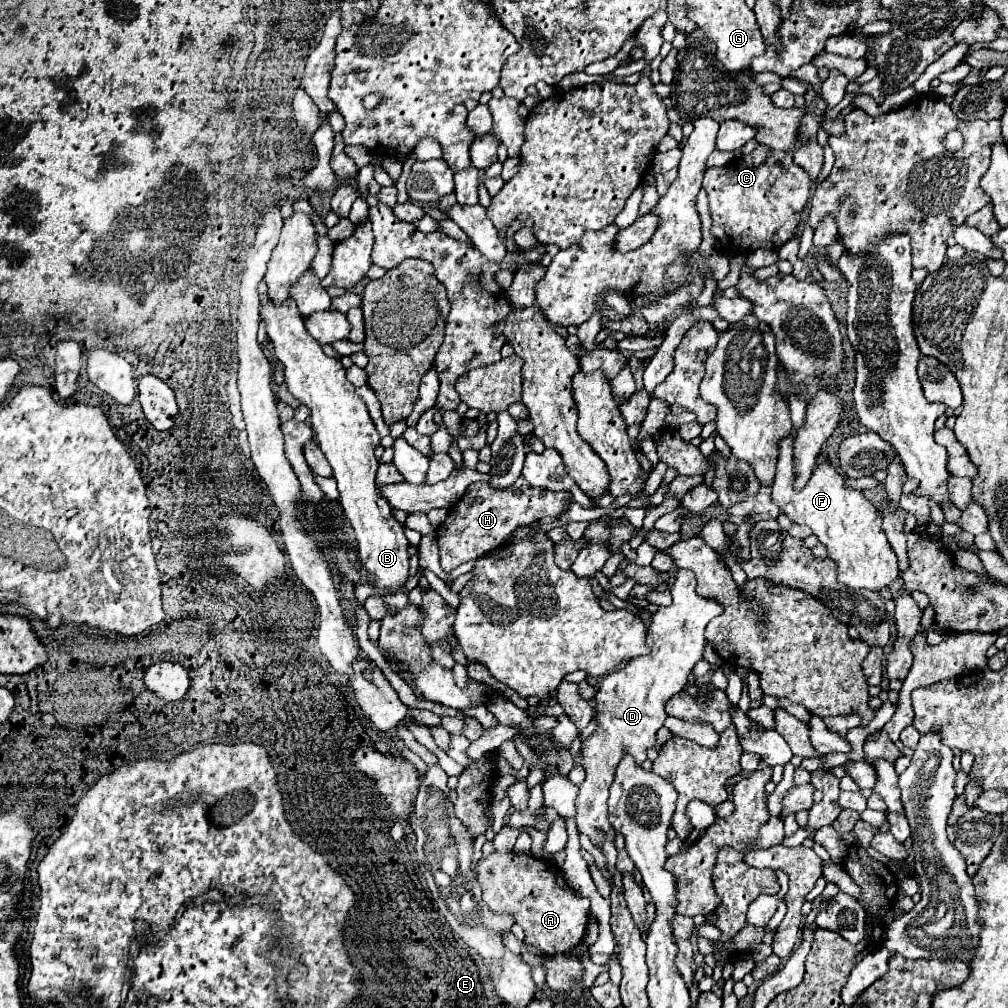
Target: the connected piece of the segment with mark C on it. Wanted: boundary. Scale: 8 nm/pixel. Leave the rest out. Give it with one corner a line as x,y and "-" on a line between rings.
758,145
752,153
744,157
736,157
730,165
720,169
706,169
702,187
708,193
710,213
712,213
712,235
716,239
730,239
732,243
738,241
742,253
754,249
780,249
802,223
802,213
808,209
810,199
810,179
808,175
792,161
792,151
776,151
766,145

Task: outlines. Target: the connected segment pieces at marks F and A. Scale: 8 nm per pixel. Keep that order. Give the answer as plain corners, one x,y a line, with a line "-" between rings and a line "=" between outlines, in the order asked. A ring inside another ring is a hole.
794,435
778,441
778,471
772,485
774,503
794,523
808,525
820,543
828,549
830,559
838,563
838,581
848,587
864,587
878,591
888,587
898,577
898,559
888,547
886,533
882,529
882,513
876,505
858,489
846,485
846,475
840,473
830,459
818,459
810,481
800,491
794,489
=
494,851
476,863
478,881
484,891
484,899
492,911
508,911
516,917
516,923
526,933
526,943
536,945
544,955
566,953
574,949
584,937
588,923
590,899
574,891
544,859
536,859
526,853
500,853

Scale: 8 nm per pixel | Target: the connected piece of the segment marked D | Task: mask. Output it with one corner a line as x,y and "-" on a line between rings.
680,569
674,579
676,581
670,589
672,605
658,609
650,623
650,655
634,657
624,667
606,675
594,695
598,729
582,745
586,779
576,797
576,825
578,831
586,833
596,847
602,847
604,841
614,841
616,837
616,829
608,821
606,801
620,759
624,755
632,755
636,765
646,761
646,751
656,745
656,731
668,717
664,709
666,703
682,691
692,667
704,657
704,629
708,621
722,613
722,607
716,601
704,599
696,593
692,571

